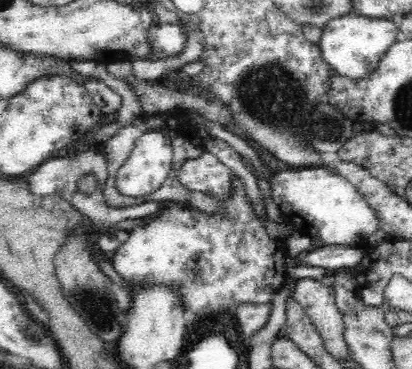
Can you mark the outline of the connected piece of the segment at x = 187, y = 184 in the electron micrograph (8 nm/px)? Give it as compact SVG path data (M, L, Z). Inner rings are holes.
M206 148L198 158L183 163L177 172L178 180L184 188L207 192L220 198L230 196L230 176L232 170Z

